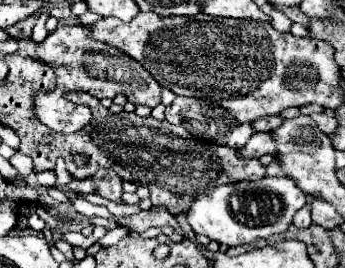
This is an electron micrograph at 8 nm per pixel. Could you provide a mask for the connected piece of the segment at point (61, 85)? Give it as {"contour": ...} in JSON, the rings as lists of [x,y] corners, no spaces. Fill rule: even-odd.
{"contour":[[[60,24],[54,32],[50,32],[38,46],[36,46],[36,58],[42,60],[44,64],[52,66],[56,72],[56,90],[54,92],[40,92],[34,96],[34,114],[42,124],[56,132],[76,132],[68,130],[64,122],[56,122],[56,106],[60,104],[66,108],[64,92],[88,92],[96,98],[114,98],[116,94],[126,94],[132,104],[146,104],[150,108],[160,104],[160,84],[144,70],[142,64],[132,60],[130,56],[104,56],[104,54],[94,54],[84,50],[84,44],[92,42],[90,38],[90,28],[88,26],[78,26],[78,24]]]}

